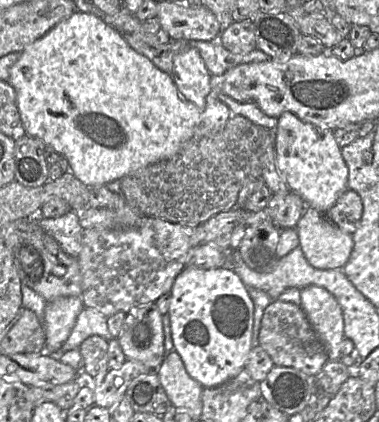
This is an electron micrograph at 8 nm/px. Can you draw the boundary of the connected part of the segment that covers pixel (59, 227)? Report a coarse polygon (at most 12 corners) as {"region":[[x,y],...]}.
{"region":[[76,212],[38,218],[41,229],[73,257],[82,249]]}

